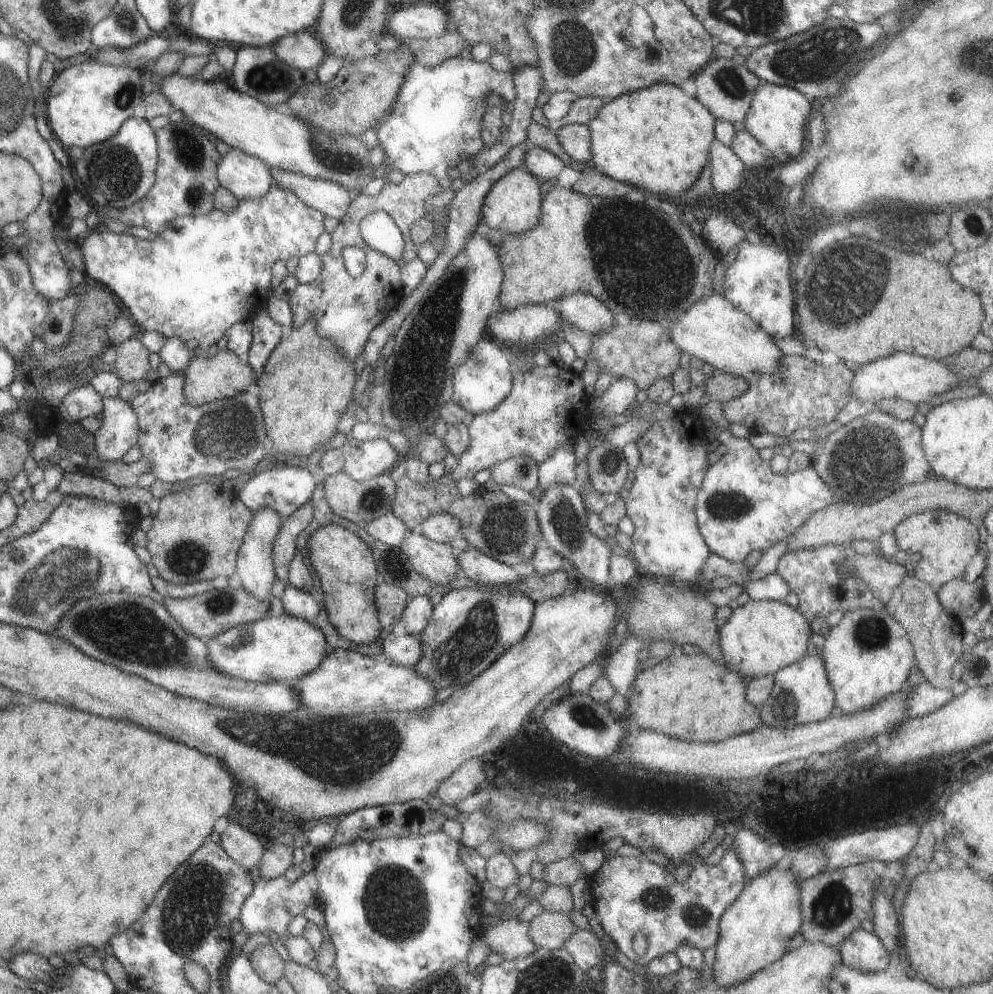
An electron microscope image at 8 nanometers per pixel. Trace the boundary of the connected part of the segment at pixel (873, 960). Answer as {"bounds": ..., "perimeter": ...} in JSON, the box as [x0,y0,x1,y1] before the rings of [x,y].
{"bounds":[838,927,892,973],"perimeter":[[[862,927],[853,930],[838,947],[841,962],[863,973],[880,972],[892,963],[888,949],[876,934]]]}

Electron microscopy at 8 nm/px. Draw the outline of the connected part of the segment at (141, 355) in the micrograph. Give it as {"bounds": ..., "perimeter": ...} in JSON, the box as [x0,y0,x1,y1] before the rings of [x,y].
{"bounds":[113,337,152,383],"perimeter":[[[132,337],[116,345],[116,352],[113,370],[123,383],[133,383],[135,380],[146,378],[146,374],[151,369],[149,362],[152,354],[141,343],[140,337]]]}

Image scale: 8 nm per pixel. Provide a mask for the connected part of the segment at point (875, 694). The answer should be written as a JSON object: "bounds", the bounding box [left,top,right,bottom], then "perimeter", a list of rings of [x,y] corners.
{"bounds":[821,608,914,715],"perimeter":[[[885,608],[854,609],[845,611],[843,618],[825,636],[821,657],[826,669],[828,682],[835,694],[835,706],[844,715],[870,709],[889,694],[901,690],[914,666],[913,648],[907,632]]]}

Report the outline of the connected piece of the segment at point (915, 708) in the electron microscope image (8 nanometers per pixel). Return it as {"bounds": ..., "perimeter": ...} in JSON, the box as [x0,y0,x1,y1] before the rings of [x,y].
{"bounds":[905,680,952,718],"perimeter":[[[926,680],[912,688],[905,702],[905,714],[910,718],[921,717],[950,702],[952,687],[936,688]]]}

